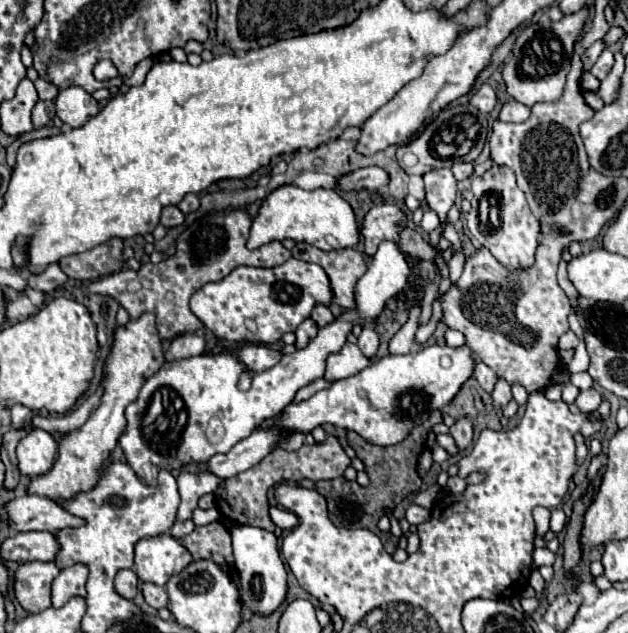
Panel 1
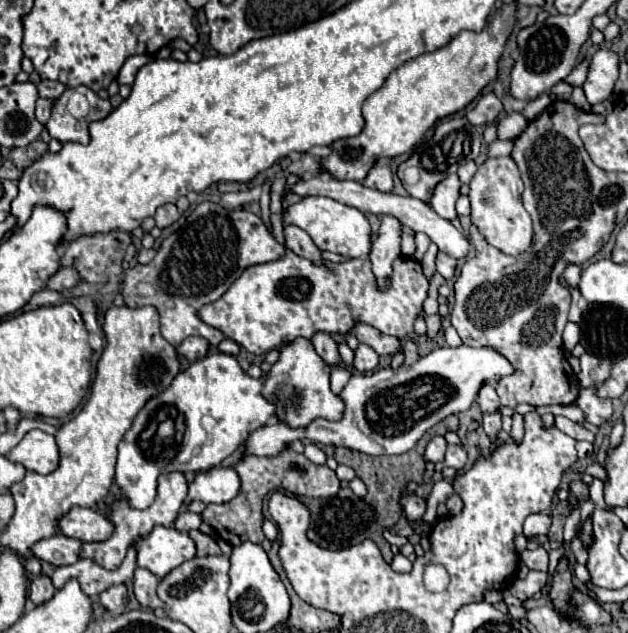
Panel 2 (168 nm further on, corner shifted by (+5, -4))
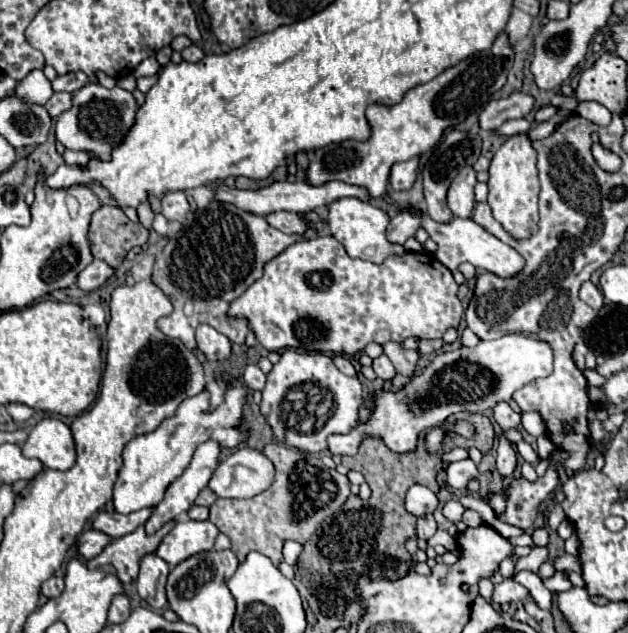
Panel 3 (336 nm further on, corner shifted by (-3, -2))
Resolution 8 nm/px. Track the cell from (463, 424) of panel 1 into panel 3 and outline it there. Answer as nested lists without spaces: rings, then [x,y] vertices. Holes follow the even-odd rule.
[[[466,458],[466,460],[460,460],[460,462],[450,462],[448,464],[448,484],[460,492],[466,490],[466,484],[470,478],[476,478],[478,476],[478,470],[476,470],[476,464]]]

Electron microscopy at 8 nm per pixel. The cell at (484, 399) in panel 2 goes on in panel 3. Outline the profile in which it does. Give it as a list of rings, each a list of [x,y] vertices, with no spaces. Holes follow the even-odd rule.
[[[498,402],[494,406],[494,420],[500,424],[502,430],[510,430],[512,426],[520,426],[520,414],[516,414],[508,402]]]

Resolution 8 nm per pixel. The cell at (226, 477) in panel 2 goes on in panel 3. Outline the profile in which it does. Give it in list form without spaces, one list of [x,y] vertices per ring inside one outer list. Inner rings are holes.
[[[240,448],[224,458],[208,488],[218,498],[252,498],[272,484],[272,462],[254,448]]]

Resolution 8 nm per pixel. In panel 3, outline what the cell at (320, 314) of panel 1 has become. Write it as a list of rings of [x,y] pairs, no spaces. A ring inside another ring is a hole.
[[[336,354],[336,356],[332,358],[332,362],[334,362],[334,364],[336,364],[336,368],[338,368],[340,372],[344,372],[346,376],[356,376],[356,370],[354,370],[352,362],[350,362],[346,356],[342,356],[342,354]]]

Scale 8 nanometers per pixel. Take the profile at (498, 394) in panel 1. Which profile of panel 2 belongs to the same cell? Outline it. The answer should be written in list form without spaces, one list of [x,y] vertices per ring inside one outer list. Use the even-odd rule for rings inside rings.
[[[500,412],[486,414],[486,416],[484,416],[484,430],[486,430],[486,434],[488,434],[488,438],[490,438],[492,442],[498,440],[496,436],[498,436],[500,428],[502,428],[502,424],[500,424]]]

